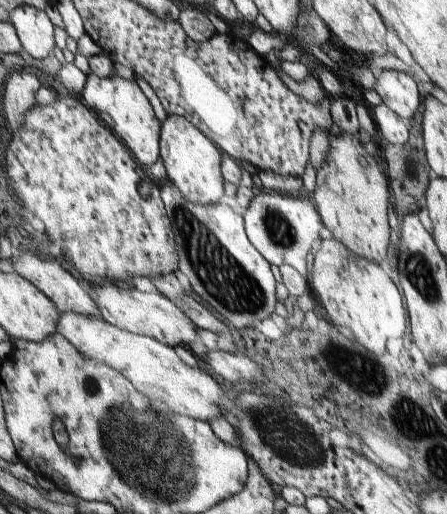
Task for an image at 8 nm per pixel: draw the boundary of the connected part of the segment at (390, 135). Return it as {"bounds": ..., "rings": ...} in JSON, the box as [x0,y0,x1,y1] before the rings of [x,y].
{"bounds":[373,105,409,145],"rings":[[[377,105],[373,109],[373,121],[377,127],[377,137],[383,137],[387,145],[403,145],[409,139],[409,123],[395,115],[389,107]]]}

